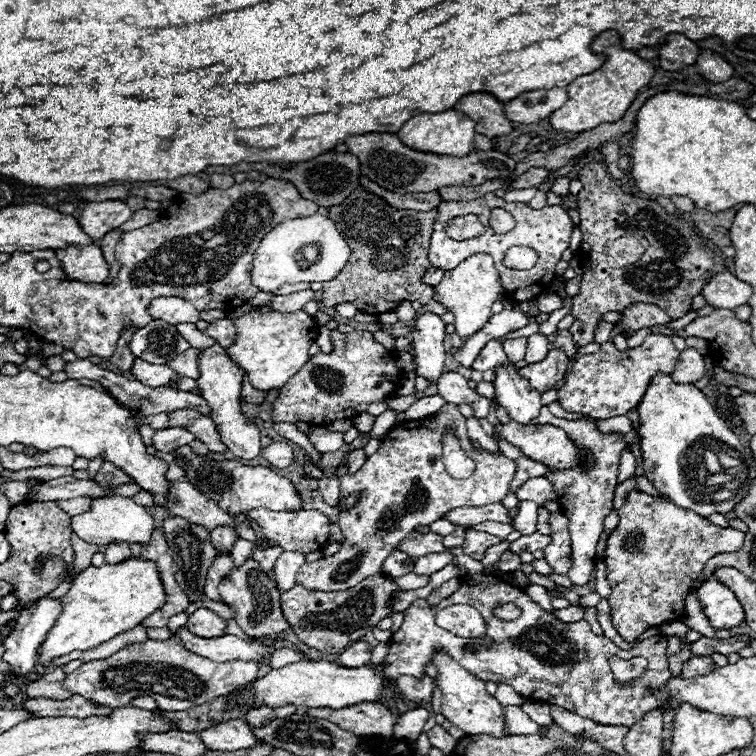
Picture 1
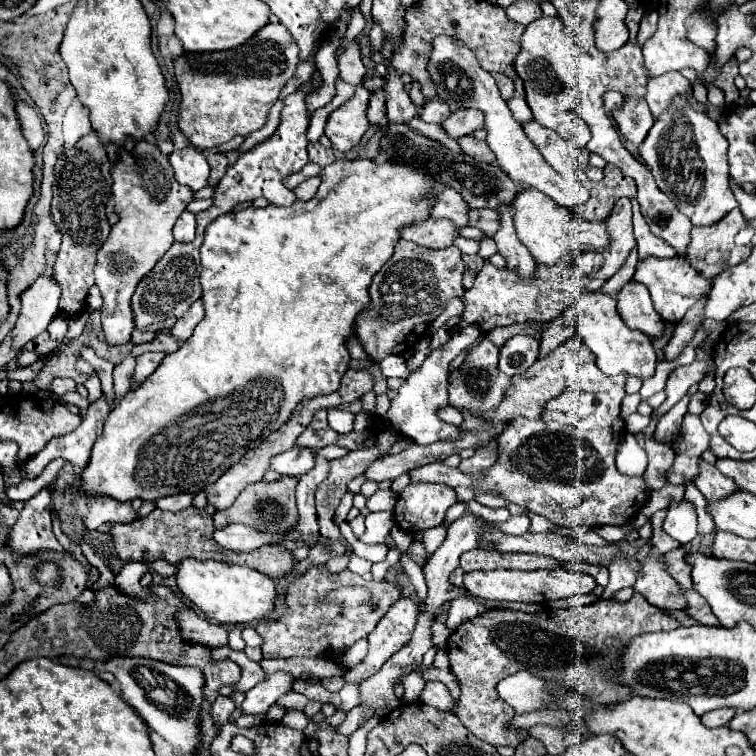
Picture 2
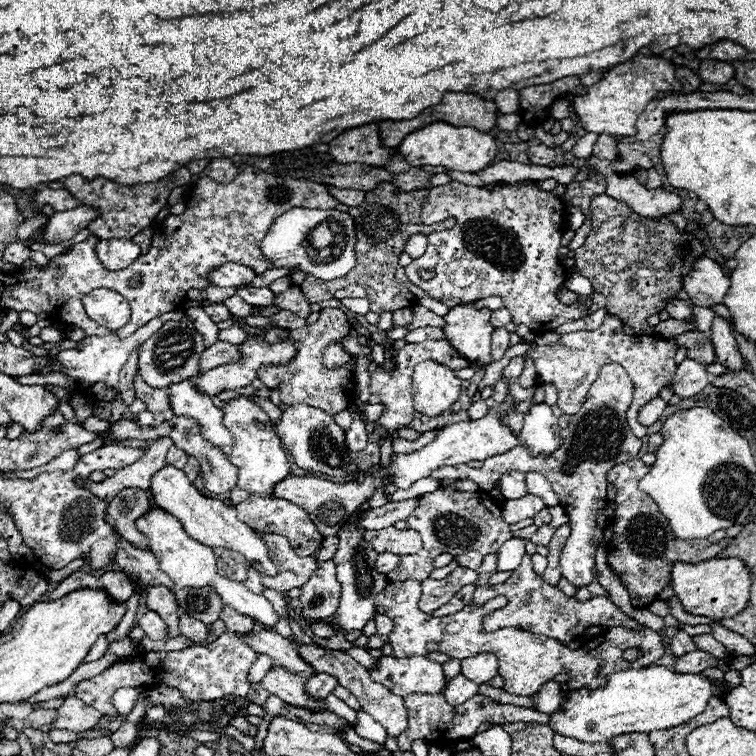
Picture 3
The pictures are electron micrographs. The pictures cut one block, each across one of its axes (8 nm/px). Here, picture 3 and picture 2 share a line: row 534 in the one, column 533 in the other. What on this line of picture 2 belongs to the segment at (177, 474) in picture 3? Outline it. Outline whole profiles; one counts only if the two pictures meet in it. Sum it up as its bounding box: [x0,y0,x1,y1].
[512,188,578,266]

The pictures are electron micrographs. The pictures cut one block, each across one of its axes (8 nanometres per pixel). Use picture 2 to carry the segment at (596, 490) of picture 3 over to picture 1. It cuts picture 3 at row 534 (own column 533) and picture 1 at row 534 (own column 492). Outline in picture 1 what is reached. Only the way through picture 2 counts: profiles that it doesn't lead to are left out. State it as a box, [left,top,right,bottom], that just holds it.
[531,406,626,586]

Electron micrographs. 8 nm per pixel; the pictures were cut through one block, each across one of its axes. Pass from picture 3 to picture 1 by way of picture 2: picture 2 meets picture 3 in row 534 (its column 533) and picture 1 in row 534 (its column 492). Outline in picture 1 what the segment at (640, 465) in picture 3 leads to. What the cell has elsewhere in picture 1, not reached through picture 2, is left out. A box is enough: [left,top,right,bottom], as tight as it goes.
[604,490,744,642]

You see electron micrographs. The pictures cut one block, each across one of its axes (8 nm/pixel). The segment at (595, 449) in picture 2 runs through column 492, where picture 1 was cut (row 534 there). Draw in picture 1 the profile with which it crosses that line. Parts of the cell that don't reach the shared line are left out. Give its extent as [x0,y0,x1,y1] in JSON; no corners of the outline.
[462,528,502,561]

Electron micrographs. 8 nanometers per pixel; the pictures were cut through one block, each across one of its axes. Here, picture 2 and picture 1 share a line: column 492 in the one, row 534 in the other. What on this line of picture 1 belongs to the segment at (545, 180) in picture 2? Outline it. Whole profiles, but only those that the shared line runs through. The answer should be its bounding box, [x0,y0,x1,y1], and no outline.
[72,498,156,546]

